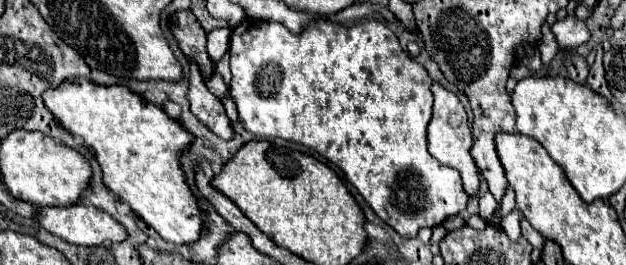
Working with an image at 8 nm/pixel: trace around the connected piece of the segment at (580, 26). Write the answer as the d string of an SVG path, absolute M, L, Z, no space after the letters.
M566 16L564 20L558 20L554 26L550 26L550 30L556 36L560 50L576 50L590 38L586 24L576 16Z

